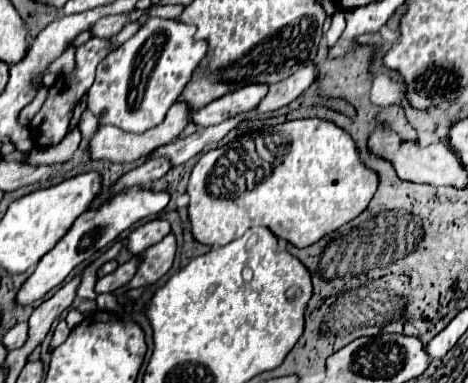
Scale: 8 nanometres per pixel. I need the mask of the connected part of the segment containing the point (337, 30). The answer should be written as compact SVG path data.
M334 16L331 25L325 34L325 39L328 46L333 46L340 38L346 27L346 20L344 16Z

